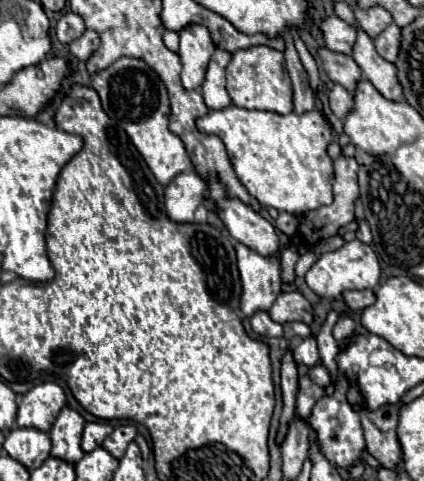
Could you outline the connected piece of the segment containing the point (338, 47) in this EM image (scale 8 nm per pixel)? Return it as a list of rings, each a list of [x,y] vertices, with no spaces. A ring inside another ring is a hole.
[[[327,17],[321,25],[321,31],[323,31],[327,49],[331,49],[335,53],[343,53],[343,55],[353,53],[353,45],[357,39],[357,29],[353,25],[345,23],[339,17]]]

